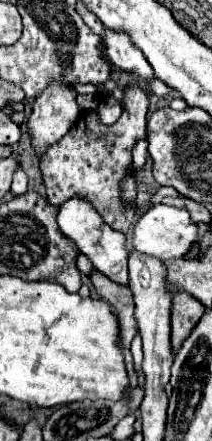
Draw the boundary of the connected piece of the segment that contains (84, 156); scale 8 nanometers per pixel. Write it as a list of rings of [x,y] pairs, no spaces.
[[[131,84],[125,88],[123,114],[115,124],[111,124],[111,126],[103,124],[97,110],[81,112],[77,122],[71,126],[69,134],[65,134],[65,138],[61,138],[61,142],[57,142],[57,146],[51,146],[47,156],[41,160],[41,174],[43,174],[45,188],[47,188],[47,198],[53,206],[69,200],[69,196],[85,196],[93,202],[93,206],[99,210],[99,214],[105,218],[105,222],[113,230],[119,230],[123,234],[129,232],[133,218],[135,218],[135,204],[121,200],[121,182],[131,174],[131,150],[133,150],[133,146],[139,140],[145,140],[145,136],[147,136],[147,132],[145,132],[147,106],[149,106],[147,90],[139,88],[137,84]]]

